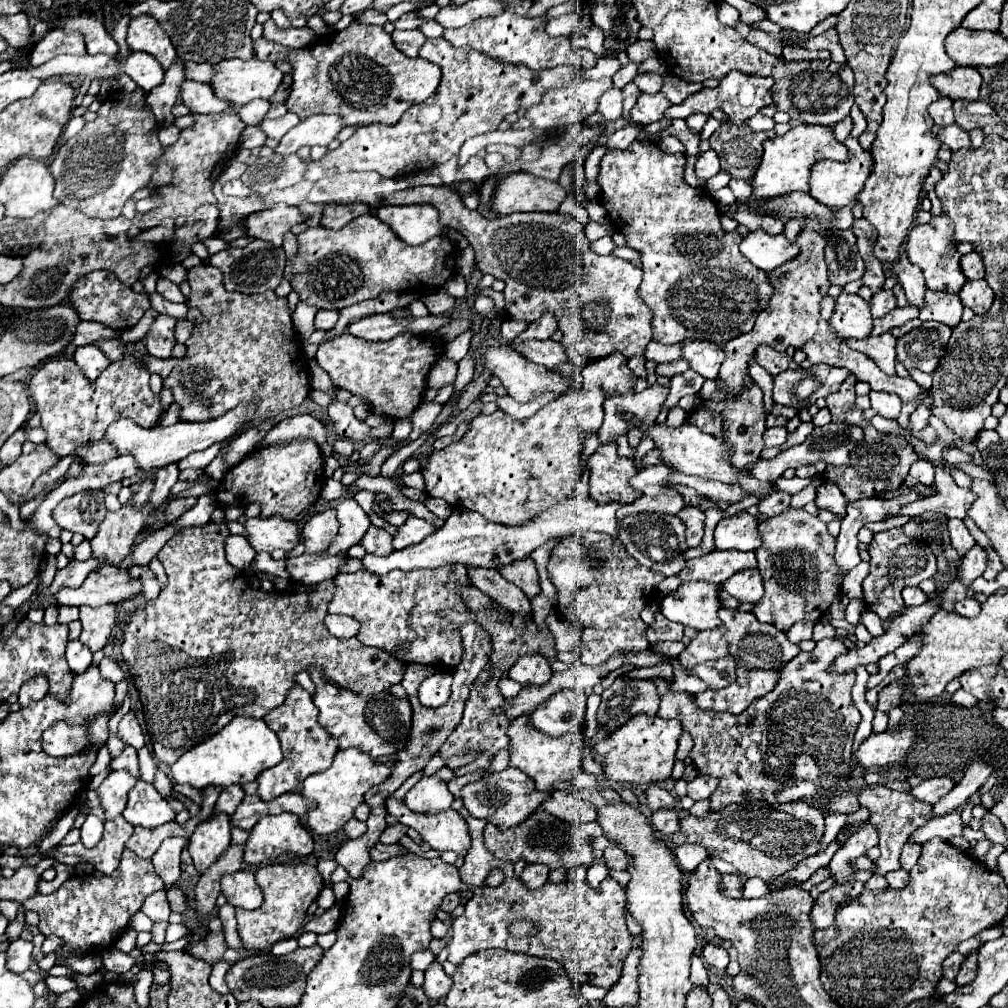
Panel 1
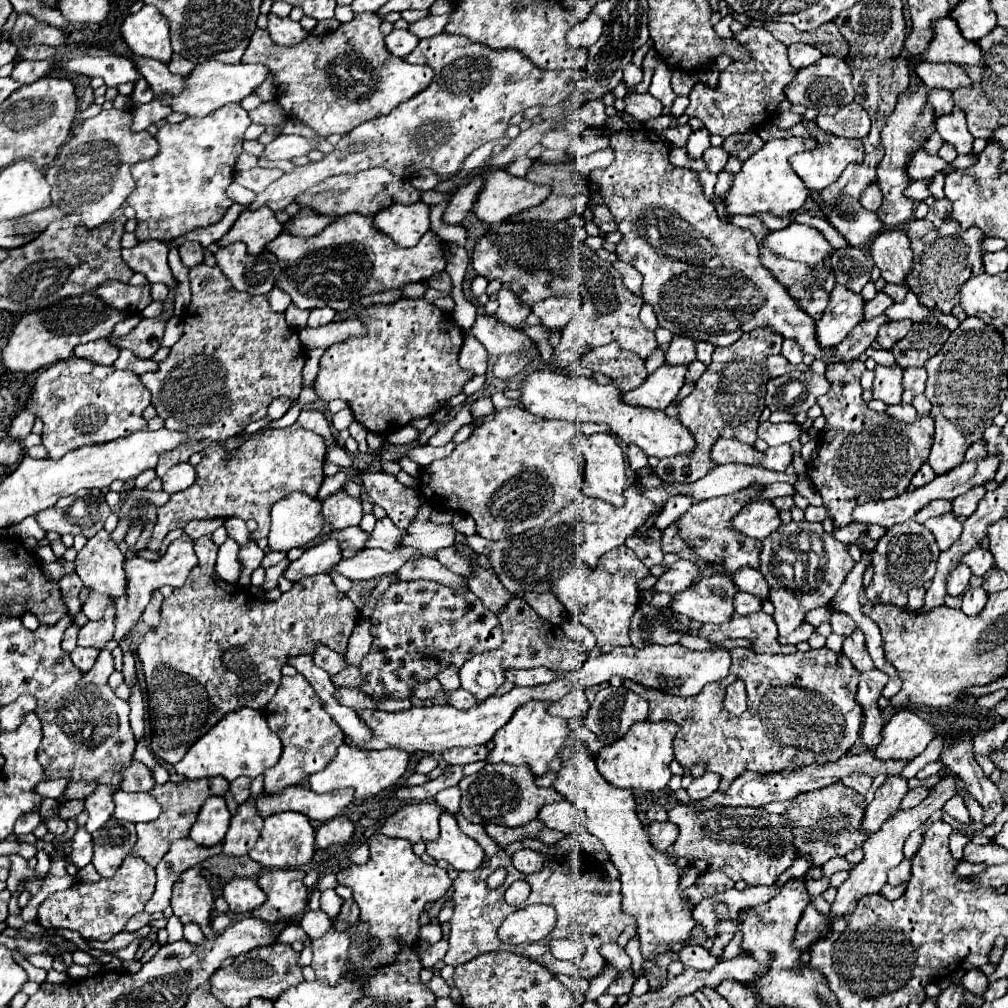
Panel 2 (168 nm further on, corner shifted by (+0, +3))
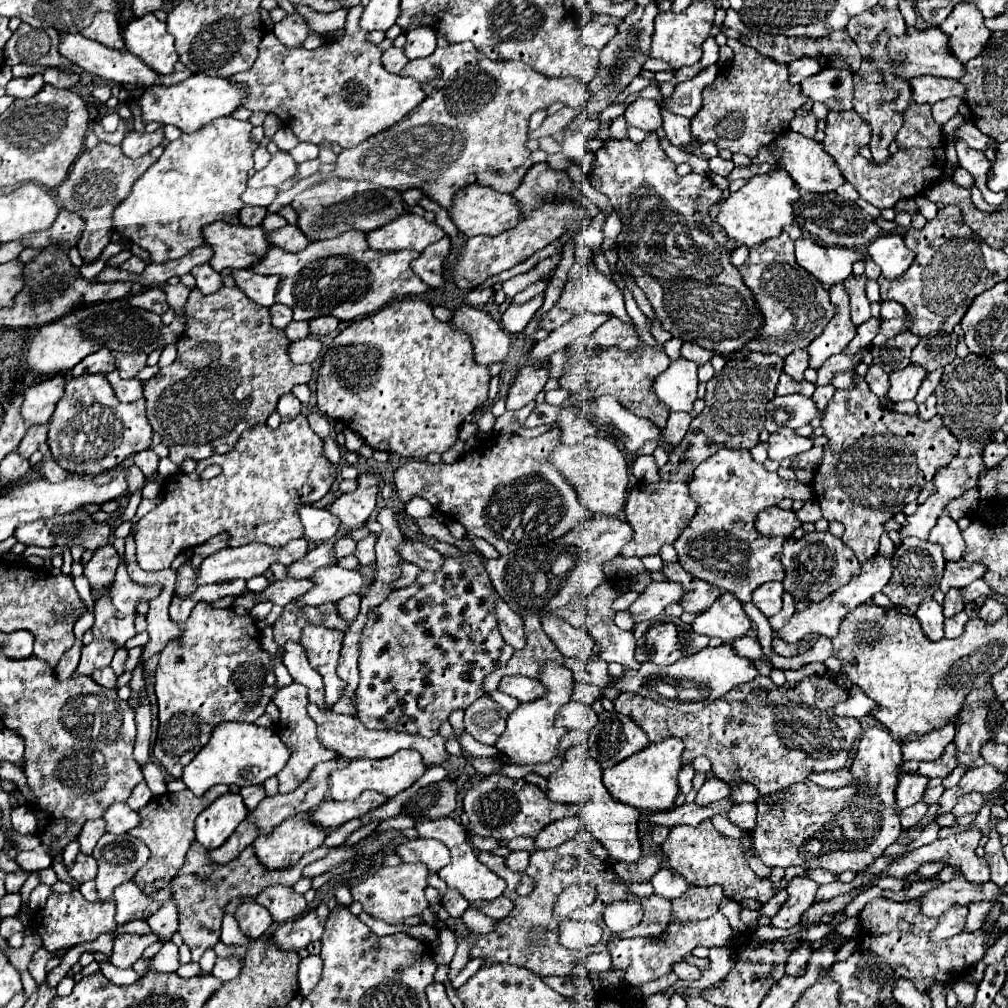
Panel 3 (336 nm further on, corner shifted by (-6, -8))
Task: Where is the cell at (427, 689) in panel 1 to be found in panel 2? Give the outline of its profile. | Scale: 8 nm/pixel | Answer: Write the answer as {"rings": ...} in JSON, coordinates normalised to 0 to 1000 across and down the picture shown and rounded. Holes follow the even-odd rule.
{"rings":[[[454,684],[454,686],[448,686],[448,688],[442,688],[444,689],[444,697],[452,703],[466,703],[470,699],[476,699],[478,695],[474,695],[468,688],[462,688],[462,684]]]}

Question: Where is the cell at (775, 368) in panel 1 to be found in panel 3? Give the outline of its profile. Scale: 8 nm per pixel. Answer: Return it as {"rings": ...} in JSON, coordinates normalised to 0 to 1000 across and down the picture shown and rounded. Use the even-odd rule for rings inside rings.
{"rings":[[[776,371],[774,373],[774,379],[772,379],[772,383],[770,383],[770,391],[790,391],[790,389],[794,389],[794,391],[798,391],[798,381],[796,379],[790,379],[786,373],[782,373],[782,371]]]}

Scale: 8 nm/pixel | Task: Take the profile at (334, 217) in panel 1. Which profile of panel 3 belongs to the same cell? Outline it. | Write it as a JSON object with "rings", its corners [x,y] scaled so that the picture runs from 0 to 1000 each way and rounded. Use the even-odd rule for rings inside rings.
{"rings":[[[282,224],[278,228],[266,230],[266,236],[272,244],[278,244],[286,250],[298,250],[308,242],[308,238],[302,234],[302,230],[296,224]]]}

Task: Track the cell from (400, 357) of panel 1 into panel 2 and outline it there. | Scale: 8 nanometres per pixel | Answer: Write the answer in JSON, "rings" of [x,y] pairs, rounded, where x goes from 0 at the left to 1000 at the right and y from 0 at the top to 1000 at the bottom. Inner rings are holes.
{"rings":[[[421,295],[397,297],[391,303],[361,305],[353,316],[363,322],[363,332],[347,334],[321,348],[317,356],[317,368],[312,378],[312,388],[323,400],[329,396],[343,398],[351,410],[351,416],[369,430],[385,432],[411,416],[429,414],[450,392],[458,390],[460,382],[470,374],[468,368],[462,368],[454,362],[454,350],[460,340],[458,326],[452,322],[446,311],[438,311]]]}

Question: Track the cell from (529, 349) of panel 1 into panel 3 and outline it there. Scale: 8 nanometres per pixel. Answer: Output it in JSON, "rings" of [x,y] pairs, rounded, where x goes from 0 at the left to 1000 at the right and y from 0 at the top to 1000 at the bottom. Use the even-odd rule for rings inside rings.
{"rings":[[[456,304],[450,308],[450,315],[446,317],[446,321],[464,329],[472,359],[484,363],[502,357],[506,347],[504,329],[492,317],[488,317],[484,310],[468,304]]]}

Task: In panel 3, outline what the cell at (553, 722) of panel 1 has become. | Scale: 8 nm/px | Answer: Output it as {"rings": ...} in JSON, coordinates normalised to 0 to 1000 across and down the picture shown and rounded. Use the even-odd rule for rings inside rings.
{"rings":[[[565,694],[558,704],[556,708],[552,710],[552,720],[558,720],[562,724],[585,724],[591,720],[591,706],[587,704],[587,700],[581,700],[577,696],[569,696]]]}

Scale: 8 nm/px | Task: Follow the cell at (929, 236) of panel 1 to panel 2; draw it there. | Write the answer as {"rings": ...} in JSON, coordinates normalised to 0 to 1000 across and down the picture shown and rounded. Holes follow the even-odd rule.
{"rings":[[[938,197],[928,198],[923,203],[919,217],[905,217],[899,225],[899,231],[907,249],[907,267],[899,275],[899,285],[911,295],[915,303],[927,309],[942,311],[952,299],[954,283],[964,275],[972,273],[974,267],[974,239],[976,231],[970,225],[954,227],[943,215],[944,202]]]}

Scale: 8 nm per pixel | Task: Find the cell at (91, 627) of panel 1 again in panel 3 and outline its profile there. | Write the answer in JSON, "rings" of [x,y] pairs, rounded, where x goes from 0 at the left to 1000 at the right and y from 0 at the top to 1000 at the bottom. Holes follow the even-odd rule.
{"rings":[[[93,633],[89,639],[85,639],[81,643],[81,653],[79,653],[79,659],[77,659],[77,665],[75,669],[83,669],[83,671],[89,671],[95,663],[103,663],[103,661],[109,661],[111,657],[111,651],[115,647],[115,639],[111,639],[111,635],[105,635],[105,633]]]}

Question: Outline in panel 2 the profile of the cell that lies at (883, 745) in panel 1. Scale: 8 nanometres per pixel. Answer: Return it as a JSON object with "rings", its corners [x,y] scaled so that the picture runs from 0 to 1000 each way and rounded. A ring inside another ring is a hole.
{"rings":[[[891,705],[875,723],[875,737],[867,743],[871,753],[907,753],[927,733],[927,721],[907,707]]]}

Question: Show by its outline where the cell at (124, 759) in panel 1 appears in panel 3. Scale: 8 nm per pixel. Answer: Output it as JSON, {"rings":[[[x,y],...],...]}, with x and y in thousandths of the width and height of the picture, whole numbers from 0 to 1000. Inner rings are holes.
{"rings":[[[141,774],[135,782],[133,782],[133,786],[131,786],[131,790],[129,790],[129,794],[127,794],[127,800],[131,802],[131,804],[139,804],[139,802],[143,802],[149,794],[151,794],[151,786],[149,786],[149,782],[145,780],[145,776]]]}

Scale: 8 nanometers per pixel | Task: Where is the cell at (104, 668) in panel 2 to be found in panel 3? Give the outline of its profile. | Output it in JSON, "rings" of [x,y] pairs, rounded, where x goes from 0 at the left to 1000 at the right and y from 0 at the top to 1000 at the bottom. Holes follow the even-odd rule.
{"rings":[[[121,642],[118,643],[112,651],[109,661],[116,672],[120,671],[123,668],[123,661],[126,650],[127,645],[124,642]]]}

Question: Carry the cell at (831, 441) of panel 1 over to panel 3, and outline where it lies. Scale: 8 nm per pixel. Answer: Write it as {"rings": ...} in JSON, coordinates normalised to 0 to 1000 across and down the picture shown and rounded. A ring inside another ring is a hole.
{"rings":[[[657,476],[651,480],[633,478],[621,496],[619,512],[629,524],[629,532],[623,542],[619,542],[617,552],[645,552],[653,550],[657,540],[667,540],[671,532],[683,522],[685,514],[690,510],[692,500],[685,494],[681,480],[659,480]]]}

